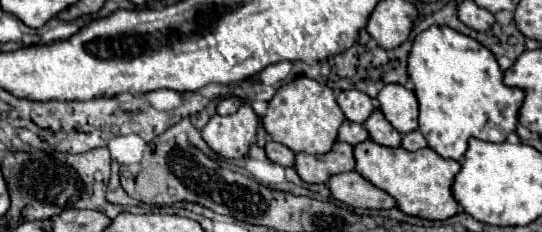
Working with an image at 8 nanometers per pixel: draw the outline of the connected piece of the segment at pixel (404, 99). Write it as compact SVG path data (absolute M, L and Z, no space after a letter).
M390 83L380 89L376 99L380 103L380 111L398 133L404 135L418 129L418 101L414 91Z

